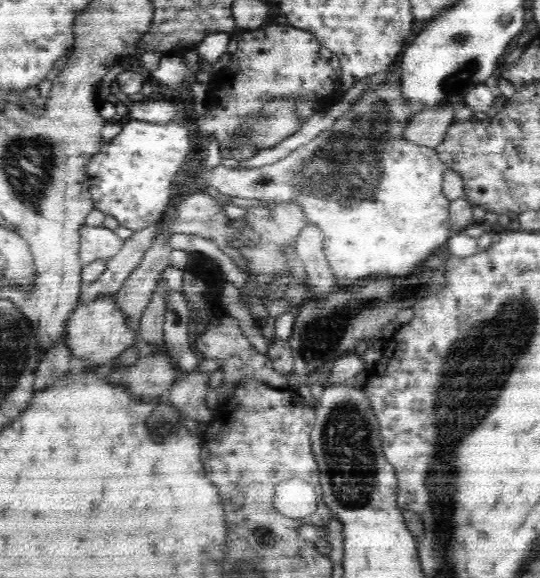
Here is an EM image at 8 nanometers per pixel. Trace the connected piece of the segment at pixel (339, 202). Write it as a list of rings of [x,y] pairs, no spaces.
[[[401,68],[390,72],[381,84],[371,86],[329,129],[284,158],[258,168],[231,168],[219,163],[209,169],[204,165],[201,151],[194,148],[173,185],[191,176],[195,178],[196,187],[205,184],[225,195],[277,204],[298,203],[305,212],[306,223],[316,225],[323,234],[324,254],[336,277],[337,288],[349,288],[361,279],[380,274],[391,277],[411,274],[424,260],[444,249],[453,233],[449,223],[450,201],[442,192],[446,167],[440,155],[433,148],[403,138],[405,125],[415,113],[415,106],[403,96],[399,71]]]

